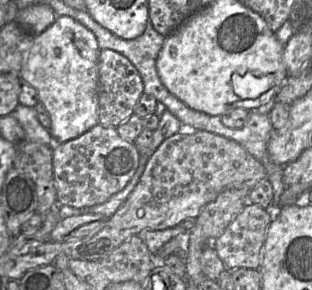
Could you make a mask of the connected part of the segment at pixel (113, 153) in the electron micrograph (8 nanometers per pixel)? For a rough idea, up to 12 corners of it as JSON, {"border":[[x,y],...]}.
{"border":[[100,123],[55,142],[57,203],[106,202],[140,152]]}

